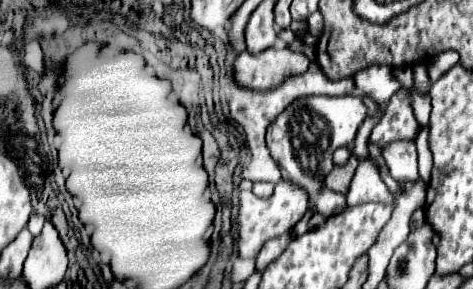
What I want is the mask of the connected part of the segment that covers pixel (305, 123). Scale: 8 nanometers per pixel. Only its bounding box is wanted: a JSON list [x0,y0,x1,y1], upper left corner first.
[267,96,367,218]

